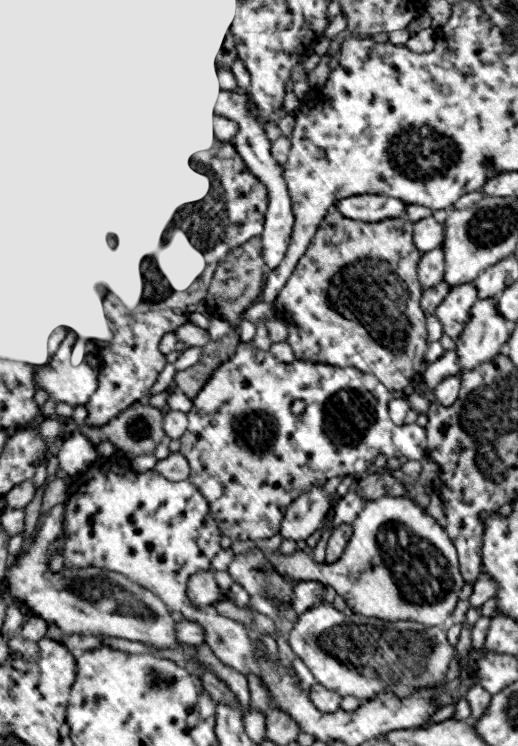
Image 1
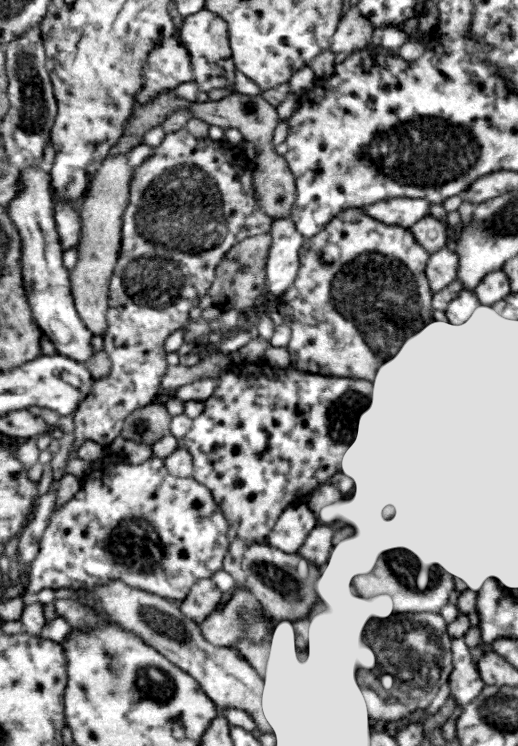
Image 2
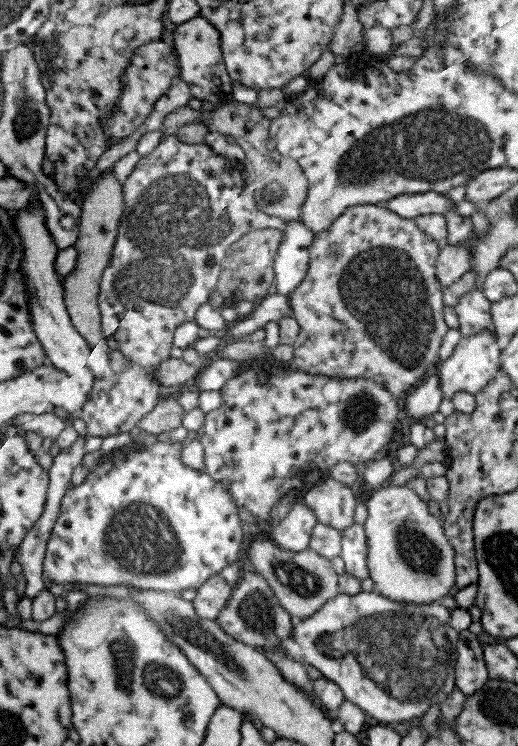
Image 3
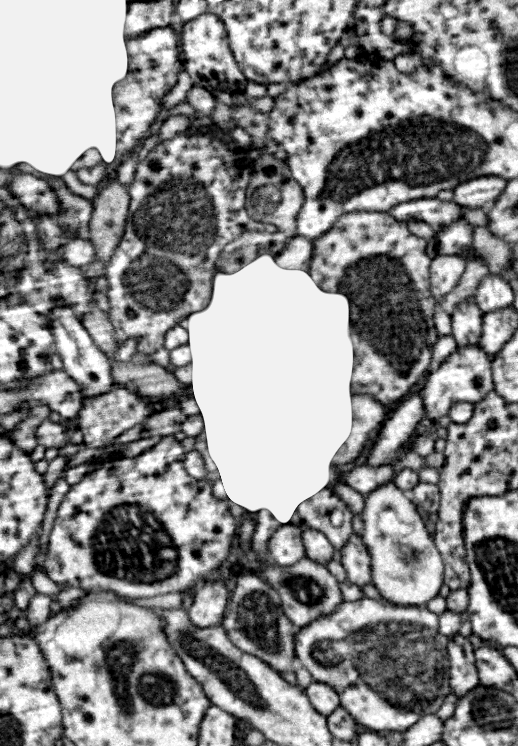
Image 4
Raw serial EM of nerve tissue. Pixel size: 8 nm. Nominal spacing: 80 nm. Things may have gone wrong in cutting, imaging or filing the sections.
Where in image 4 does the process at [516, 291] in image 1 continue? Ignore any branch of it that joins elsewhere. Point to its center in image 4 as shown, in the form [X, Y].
[498, 327]

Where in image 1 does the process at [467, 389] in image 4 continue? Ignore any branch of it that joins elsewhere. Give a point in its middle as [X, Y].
[485, 336]

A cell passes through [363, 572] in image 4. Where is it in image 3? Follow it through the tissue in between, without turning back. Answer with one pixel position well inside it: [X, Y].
[354, 552]

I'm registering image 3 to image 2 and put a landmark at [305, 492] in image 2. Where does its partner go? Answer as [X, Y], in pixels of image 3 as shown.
[312, 486]

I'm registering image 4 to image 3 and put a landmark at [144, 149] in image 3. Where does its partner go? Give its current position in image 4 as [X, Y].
[151, 143]

